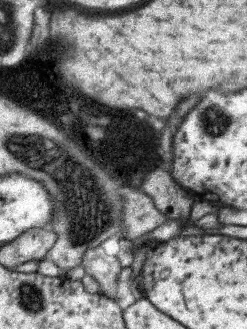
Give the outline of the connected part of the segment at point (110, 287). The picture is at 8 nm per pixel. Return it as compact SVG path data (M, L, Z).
M101 246L88 249L82 255L82 266L95 281L101 285L103 295L114 299L117 295L117 278L121 271L121 264L117 256L105 254Z

